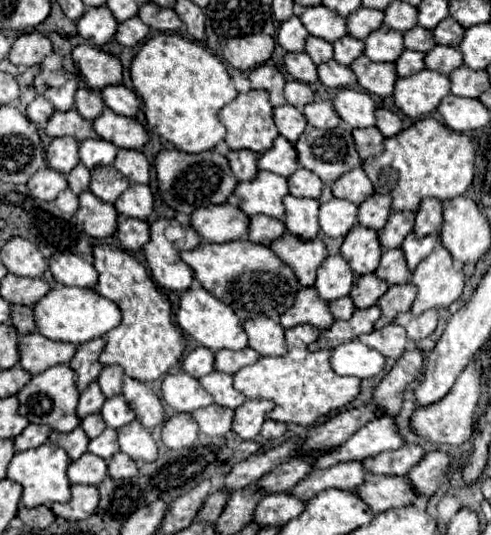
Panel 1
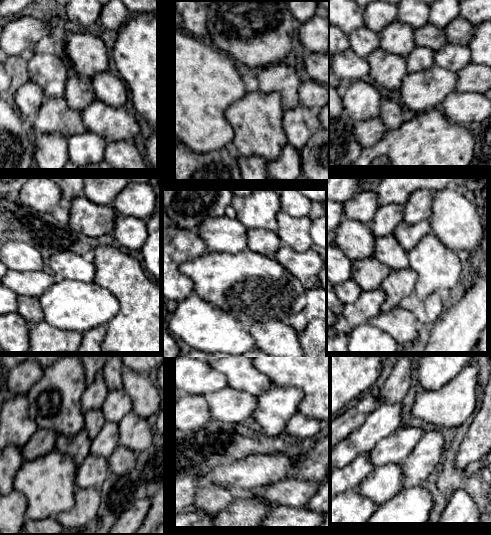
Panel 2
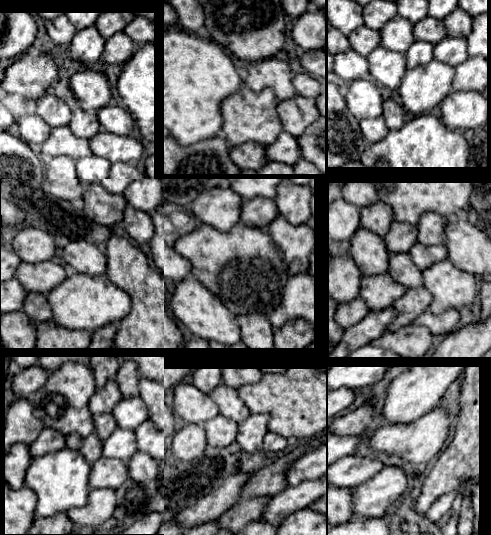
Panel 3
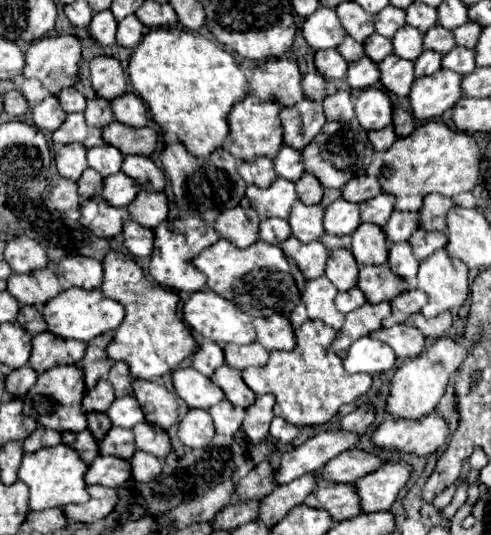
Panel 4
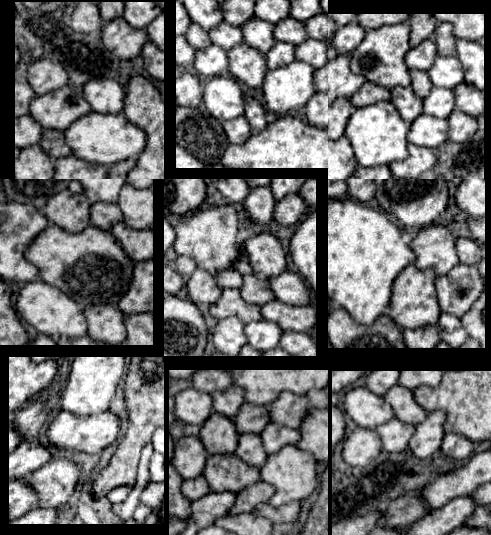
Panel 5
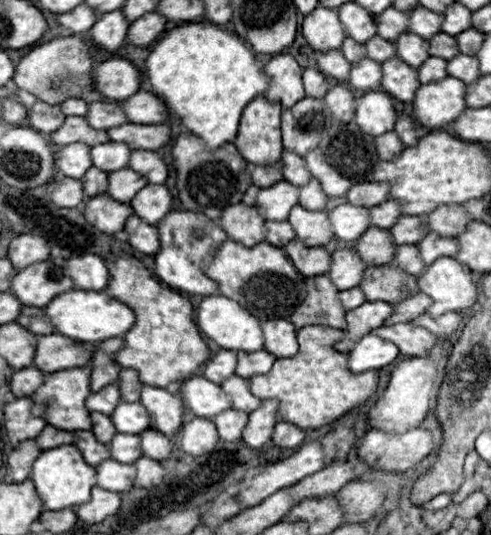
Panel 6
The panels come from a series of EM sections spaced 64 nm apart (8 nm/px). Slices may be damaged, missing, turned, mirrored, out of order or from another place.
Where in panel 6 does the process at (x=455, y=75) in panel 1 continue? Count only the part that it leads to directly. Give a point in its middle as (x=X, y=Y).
(x=482, y=95)

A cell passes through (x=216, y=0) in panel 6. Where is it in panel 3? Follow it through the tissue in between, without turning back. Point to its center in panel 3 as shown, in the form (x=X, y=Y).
(x=190, y=14)

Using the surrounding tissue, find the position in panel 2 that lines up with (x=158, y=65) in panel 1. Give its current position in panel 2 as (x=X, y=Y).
(x=136, y=48)

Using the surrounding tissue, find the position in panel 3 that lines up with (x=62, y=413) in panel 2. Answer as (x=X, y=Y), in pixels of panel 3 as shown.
(x=67, y=415)

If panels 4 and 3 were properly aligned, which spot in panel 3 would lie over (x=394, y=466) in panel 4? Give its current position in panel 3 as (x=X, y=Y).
(x=378, y=479)

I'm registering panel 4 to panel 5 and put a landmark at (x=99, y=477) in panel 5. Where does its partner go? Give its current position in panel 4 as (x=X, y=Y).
(x=418, y=487)

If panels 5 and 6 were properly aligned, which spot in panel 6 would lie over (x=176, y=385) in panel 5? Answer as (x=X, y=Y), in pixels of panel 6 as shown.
(x=329, y=202)

